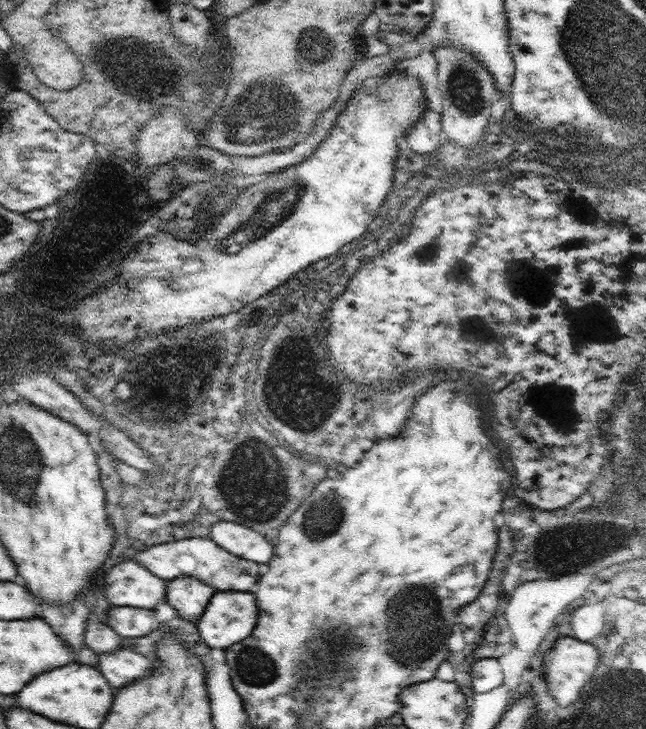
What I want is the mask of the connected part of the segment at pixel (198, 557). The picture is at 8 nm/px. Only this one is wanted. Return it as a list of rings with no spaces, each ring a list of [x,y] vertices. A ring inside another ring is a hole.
[[[190,538],[176,540],[168,544],[156,544],[148,550],[136,553],[134,562],[145,566],[154,576],[166,582],[182,576],[193,577],[213,586],[216,591],[238,590],[253,592],[260,577],[259,563],[236,557],[227,549],[221,548],[210,538]]]

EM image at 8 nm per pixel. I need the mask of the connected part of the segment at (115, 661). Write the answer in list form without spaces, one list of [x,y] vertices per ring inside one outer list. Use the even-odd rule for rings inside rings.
[[[123,647],[114,652],[96,655],[100,659],[98,670],[106,677],[108,684],[114,690],[136,682],[157,668],[154,660]]]

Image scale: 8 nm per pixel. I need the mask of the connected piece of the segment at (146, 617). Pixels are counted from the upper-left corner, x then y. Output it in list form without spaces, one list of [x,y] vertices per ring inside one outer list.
[[[113,605],[110,611],[105,611],[104,617],[108,616],[107,625],[110,625],[122,638],[146,636],[153,630],[158,630],[159,624],[154,618],[153,609],[136,608],[136,607],[119,607]]]

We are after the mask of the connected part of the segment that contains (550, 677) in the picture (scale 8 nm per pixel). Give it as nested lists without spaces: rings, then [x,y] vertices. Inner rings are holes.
[[[573,636],[558,638],[556,644],[546,654],[542,670],[544,671],[548,687],[554,692],[553,697],[559,702],[561,707],[566,706],[566,704],[572,704],[578,698],[578,692],[592,678],[592,674],[596,672],[596,667],[600,662],[600,653],[593,644],[582,642]]]

